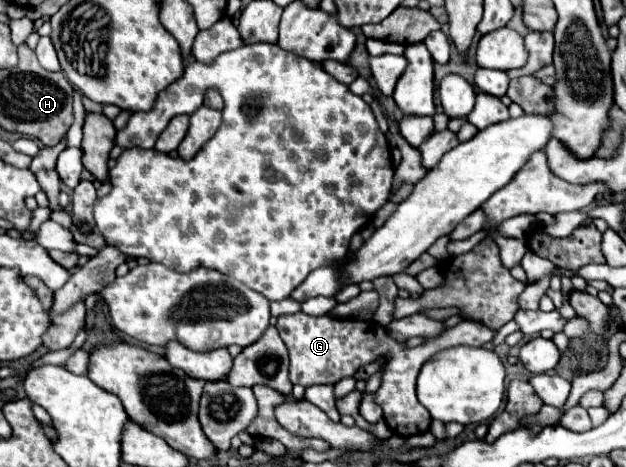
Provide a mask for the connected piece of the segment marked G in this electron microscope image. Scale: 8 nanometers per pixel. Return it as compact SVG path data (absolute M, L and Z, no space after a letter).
M302 311L294 313L294 315L280 315L276 329L290 353L290 381L294 385L296 383L304 385L304 387L336 385L340 379L354 375L360 367L380 361L382 369L384 369L384 379L382 379L380 389L374 399L384 411L386 425L394 433L400 433L400 437L424 433L430 429L430 423L432 423L430 413L416 399L416 377L418 377L424 361L434 357L438 351L454 347L454 345L482 347L482 345L490 343L494 337L494 331L488 329L486 325L464 319L456 327L446 329L438 339L432 339L432 343L424 343L420 347L406 347L400 341L390 339L386 327L382 327L376 321L336 319L330 315L310 317Z

